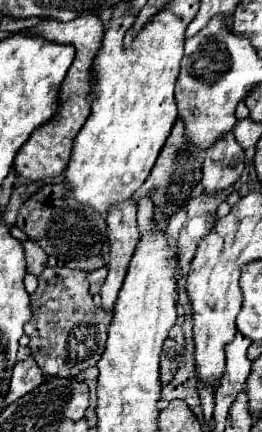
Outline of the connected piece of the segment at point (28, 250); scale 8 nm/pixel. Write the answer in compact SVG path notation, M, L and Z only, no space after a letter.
M31 239L27 241L21 241L23 249L25 249L25 259L27 259L27 271L33 273L33 275L41 275L41 271L45 269L45 263L47 263L47 255L45 251Z

